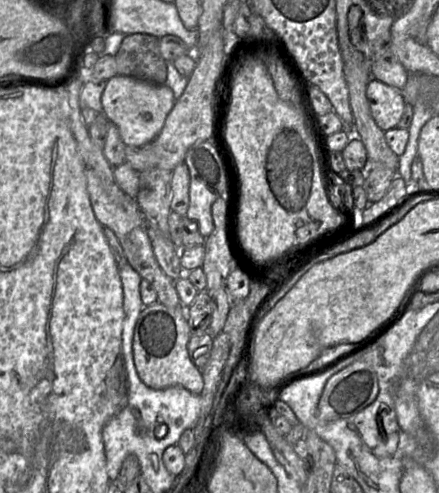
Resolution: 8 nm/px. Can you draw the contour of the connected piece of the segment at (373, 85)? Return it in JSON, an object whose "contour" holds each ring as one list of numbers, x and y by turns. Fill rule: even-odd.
{"contour":[[371,78,366,87,371,115,378,127,387,131,396,128,404,109,402,89,395,89,377,79]]}

